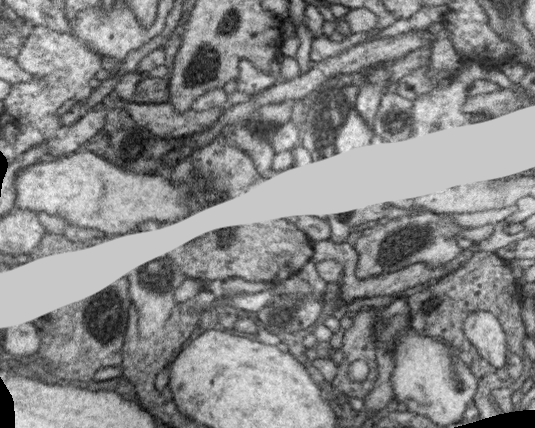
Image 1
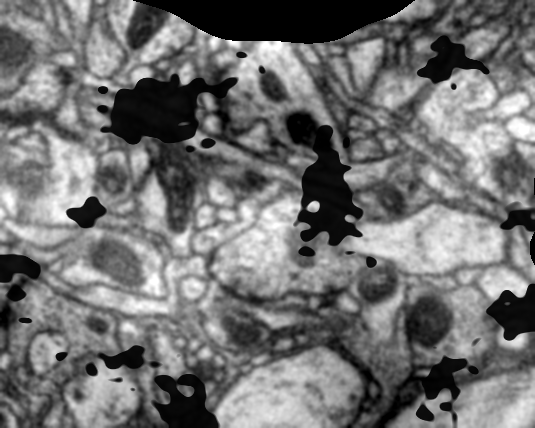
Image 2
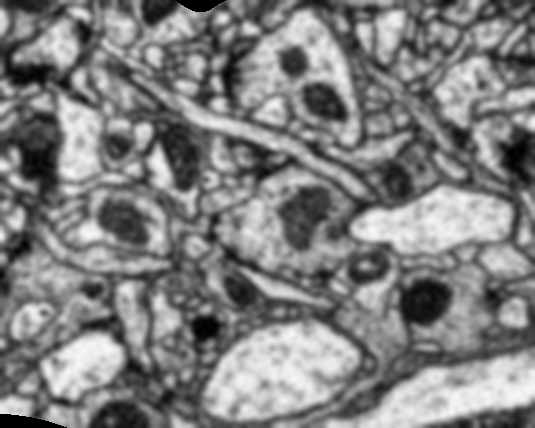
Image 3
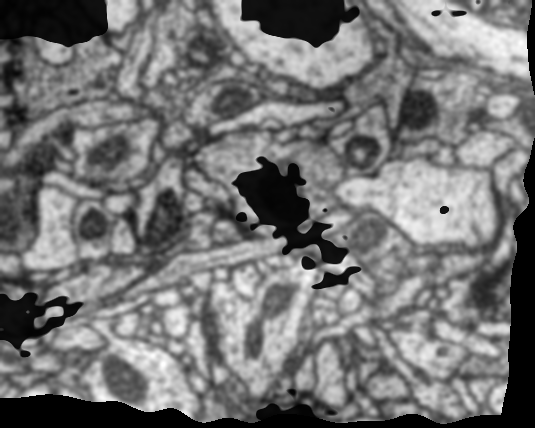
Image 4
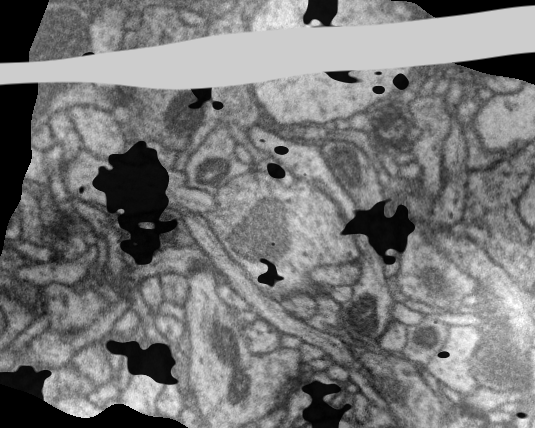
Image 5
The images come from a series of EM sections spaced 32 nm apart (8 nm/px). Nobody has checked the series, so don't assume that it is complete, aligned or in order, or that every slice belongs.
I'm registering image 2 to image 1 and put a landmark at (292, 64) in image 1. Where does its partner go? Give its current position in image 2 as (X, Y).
(210, 120)

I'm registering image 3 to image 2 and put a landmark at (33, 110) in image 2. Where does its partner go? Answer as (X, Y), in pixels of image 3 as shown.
(47, 67)

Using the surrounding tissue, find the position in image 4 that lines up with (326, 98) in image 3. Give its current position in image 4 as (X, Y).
(281, 302)

